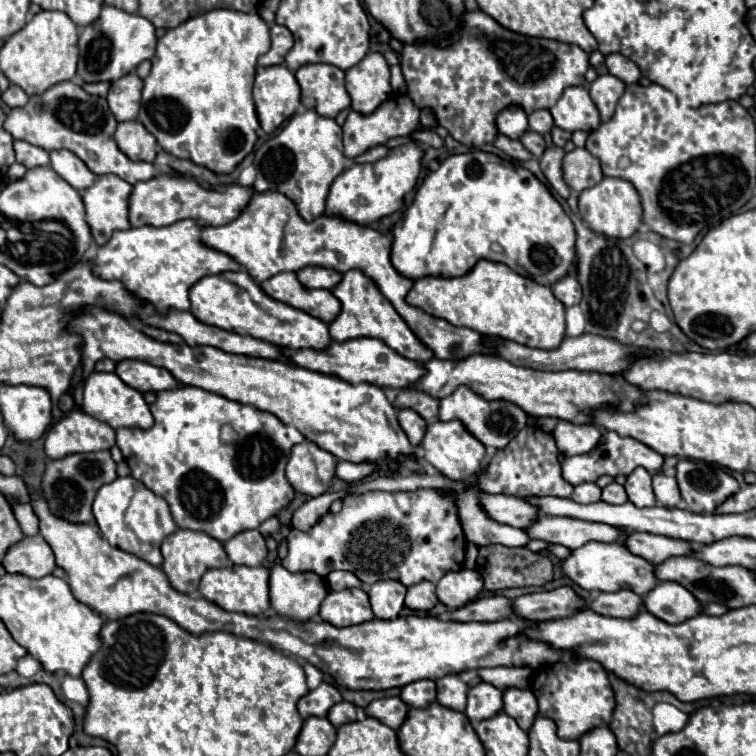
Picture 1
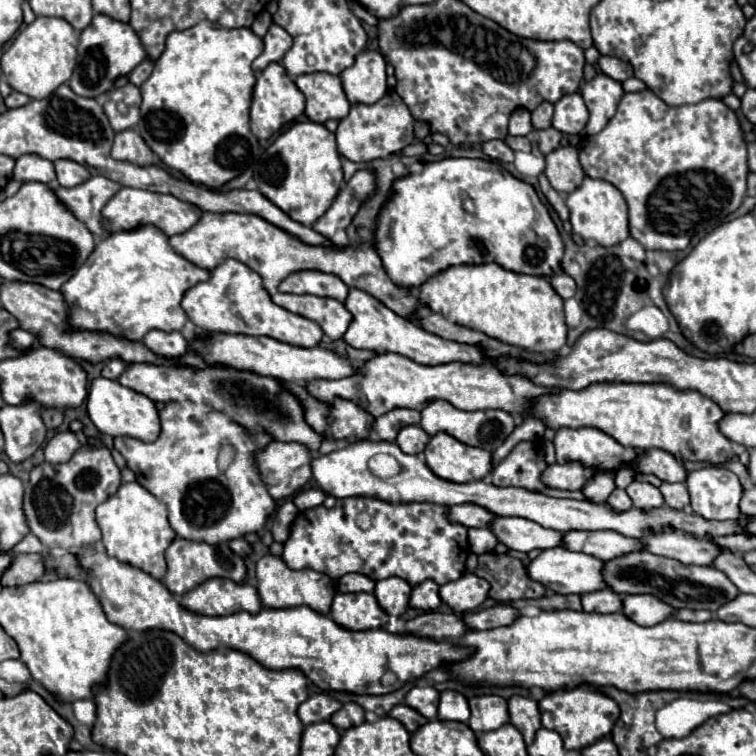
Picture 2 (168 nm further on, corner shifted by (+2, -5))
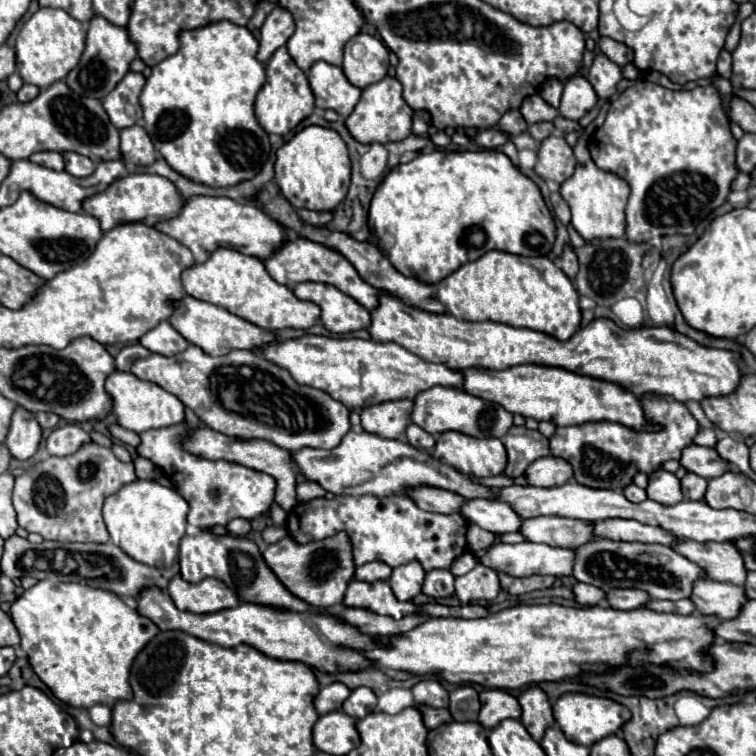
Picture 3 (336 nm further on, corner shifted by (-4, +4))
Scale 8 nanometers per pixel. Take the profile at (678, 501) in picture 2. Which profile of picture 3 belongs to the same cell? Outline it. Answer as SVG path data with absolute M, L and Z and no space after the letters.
M689 472L685 478L681 478L681 486L687 500L703 500L707 492L707 478Z

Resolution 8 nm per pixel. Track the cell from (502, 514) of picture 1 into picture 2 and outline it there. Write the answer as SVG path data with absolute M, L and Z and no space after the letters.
M453 505L449 509L449 519L465 527L489 527L495 515L487 513L481 505Z

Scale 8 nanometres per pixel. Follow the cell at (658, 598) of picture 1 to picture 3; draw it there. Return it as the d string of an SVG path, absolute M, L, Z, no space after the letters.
M613 588L613 592L605 594L605 600L609 602L611 608L635 610L635 608L645 606L649 596L647 596L647 592L641 592L637 588Z

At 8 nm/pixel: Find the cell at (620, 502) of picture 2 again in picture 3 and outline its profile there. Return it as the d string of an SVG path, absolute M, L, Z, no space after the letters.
M629 484L629 486L623 490L623 494L625 494L631 502L643 502L643 500L647 500L647 492L645 492L643 488L635 486L635 484Z

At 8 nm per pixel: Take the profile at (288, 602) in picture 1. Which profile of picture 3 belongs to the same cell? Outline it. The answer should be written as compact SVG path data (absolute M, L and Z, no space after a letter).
M337 532L325 540L315 540L309 544L297 544L291 536L285 536L279 542L269 544L263 552L263 558L275 576L285 584L285 588L297 598L317 608L331 608L343 602L347 584L353 580L355 564L351 552L351 540L347 532Z

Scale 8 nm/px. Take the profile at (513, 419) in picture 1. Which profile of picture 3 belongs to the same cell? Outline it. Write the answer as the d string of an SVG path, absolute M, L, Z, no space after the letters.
M433 386L429 390L419 392L413 398L411 422L427 430L429 434L441 434L447 430L455 430L455 432L475 436L475 438L487 438L487 436L503 438L507 430L513 426L513 414L495 402L475 398L463 390L447 388L447 386Z

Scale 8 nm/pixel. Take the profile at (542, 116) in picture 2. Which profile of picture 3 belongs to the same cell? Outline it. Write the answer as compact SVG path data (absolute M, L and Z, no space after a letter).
M545 80L545 84L543 84L543 88L541 88L539 94L541 94L553 108L557 108L557 106L559 106L561 92L563 92L563 82L561 82L561 80Z

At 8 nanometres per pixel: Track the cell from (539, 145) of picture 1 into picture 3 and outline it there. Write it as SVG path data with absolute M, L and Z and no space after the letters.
M513 110L513 112L505 112L505 116L501 116L499 124L497 124L505 134L509 136L515 136L515 134L521 134L527 130L527 124L521 116L519 110Z

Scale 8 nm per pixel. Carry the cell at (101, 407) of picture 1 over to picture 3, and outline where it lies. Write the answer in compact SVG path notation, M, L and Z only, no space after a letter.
M113 372L107 378L105 388L113 398L113 412L119 420L119 424L137 434L151 430L151 428L165 428L165 426L181 424L185 420L185 406L177 396L173 396L171 392L163 390L161 386L157 386L153 382L139 380L131 372Z

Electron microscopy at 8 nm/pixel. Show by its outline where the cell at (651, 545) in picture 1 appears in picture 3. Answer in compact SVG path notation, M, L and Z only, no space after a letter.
M537 516L521 522L519 532L529 542L543 542L559 548L579 548L581 544L595 540L591 522L561 518L561 516Z

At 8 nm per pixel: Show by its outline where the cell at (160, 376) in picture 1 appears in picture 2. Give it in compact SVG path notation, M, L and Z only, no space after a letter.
M133 363L117 379L121 385L149 397L151 401L203 401L205 405L223 411L229 419L247 427L249 433L269 431L275 441L295 441L309 447L313 453L319 449L323 437L315 433L303 419L303 409L297 397L289 393L281 393L279 379L275 377L261 377L251 371L239 369L205 369L205 371L191 371L191 369L177 369L177 367L163 367L163 365L149 365L149 363Z

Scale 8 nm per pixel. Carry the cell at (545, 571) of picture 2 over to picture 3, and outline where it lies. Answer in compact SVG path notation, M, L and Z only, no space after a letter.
M495 542L483 554L481 562L497 572L509 576L531 576L531 574L551 574L551 576L569 576L573 570L573 550L553 548L547 544L519 542L503 544Z

